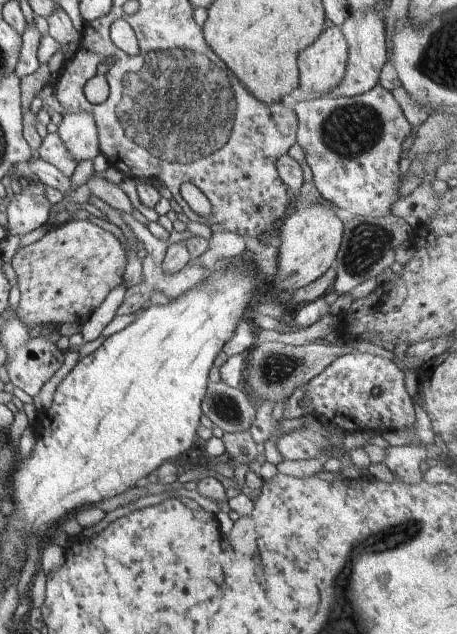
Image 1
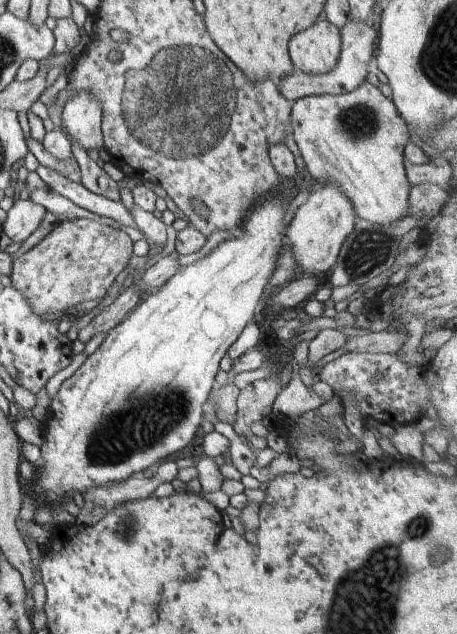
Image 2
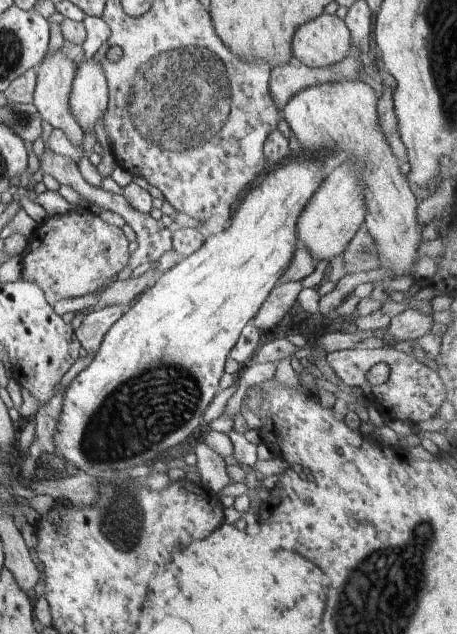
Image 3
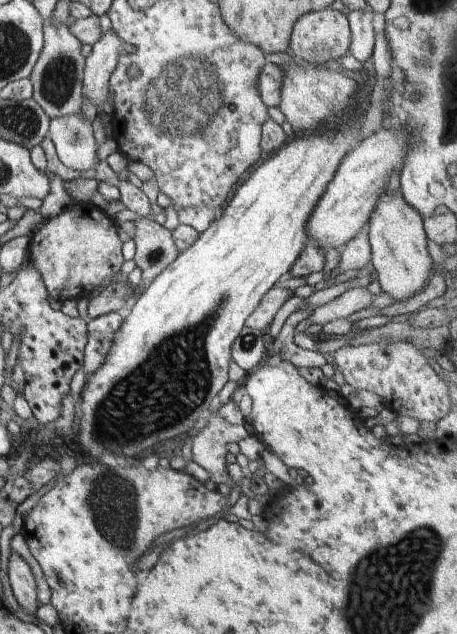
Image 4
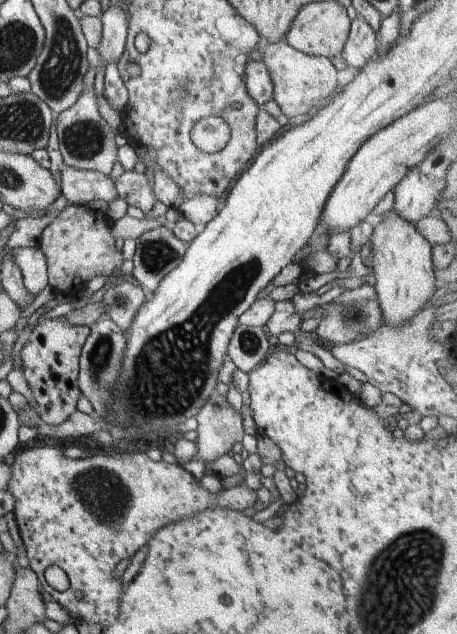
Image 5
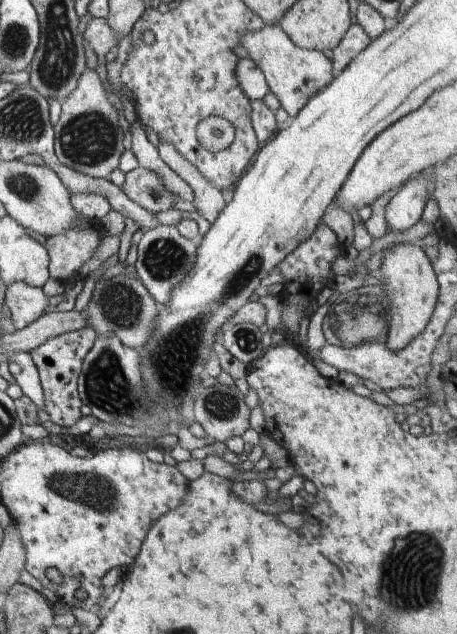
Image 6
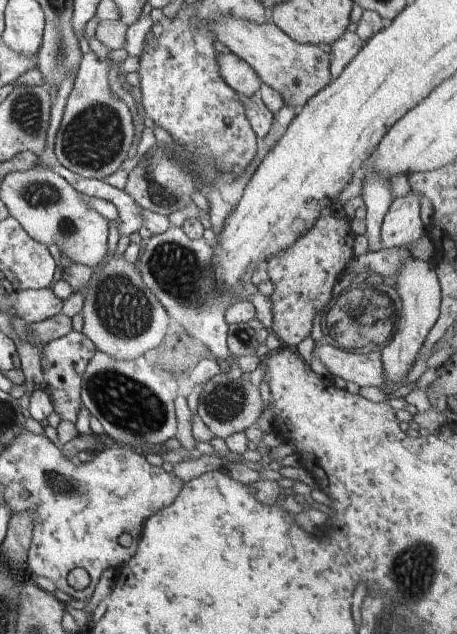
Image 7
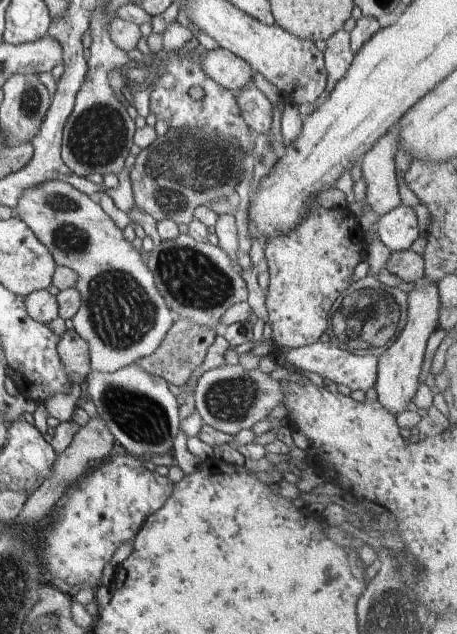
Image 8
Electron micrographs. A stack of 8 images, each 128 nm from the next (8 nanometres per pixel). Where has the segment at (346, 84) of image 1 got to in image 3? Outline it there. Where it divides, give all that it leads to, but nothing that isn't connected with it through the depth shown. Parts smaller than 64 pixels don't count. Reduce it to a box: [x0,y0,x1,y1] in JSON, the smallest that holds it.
[268,42,364,110]

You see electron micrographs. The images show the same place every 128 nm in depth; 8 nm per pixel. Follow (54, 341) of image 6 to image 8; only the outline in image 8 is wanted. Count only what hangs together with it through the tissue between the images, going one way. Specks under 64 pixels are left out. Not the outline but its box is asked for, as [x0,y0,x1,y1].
[58,330,91,388]

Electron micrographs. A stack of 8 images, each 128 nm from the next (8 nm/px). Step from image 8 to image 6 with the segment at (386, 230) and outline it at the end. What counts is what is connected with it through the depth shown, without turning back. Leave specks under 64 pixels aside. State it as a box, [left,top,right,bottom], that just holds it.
[385,166,437,231]

